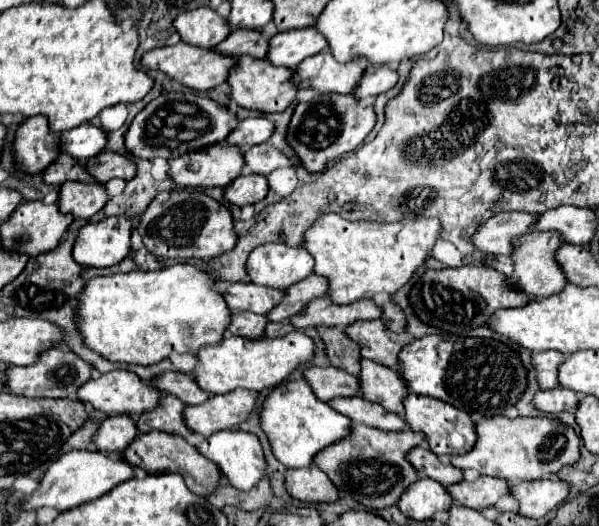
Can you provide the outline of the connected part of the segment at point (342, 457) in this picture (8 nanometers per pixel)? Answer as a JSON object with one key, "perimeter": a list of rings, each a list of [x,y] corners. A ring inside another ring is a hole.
{"perimeter":[[[354,424],[352,434],[316,454],[316,466],[328,474],[328,478],[338,486],[340,492],[350,492],[354,498],[366,508],[386,508],[394,506],[396,500],[404,494],[408,484],[418,480],[416,468],[408,464],[406,452],[420,446],[424,442],[422,432],[400,430],[400,432],[384,432],[364,424]]]}

